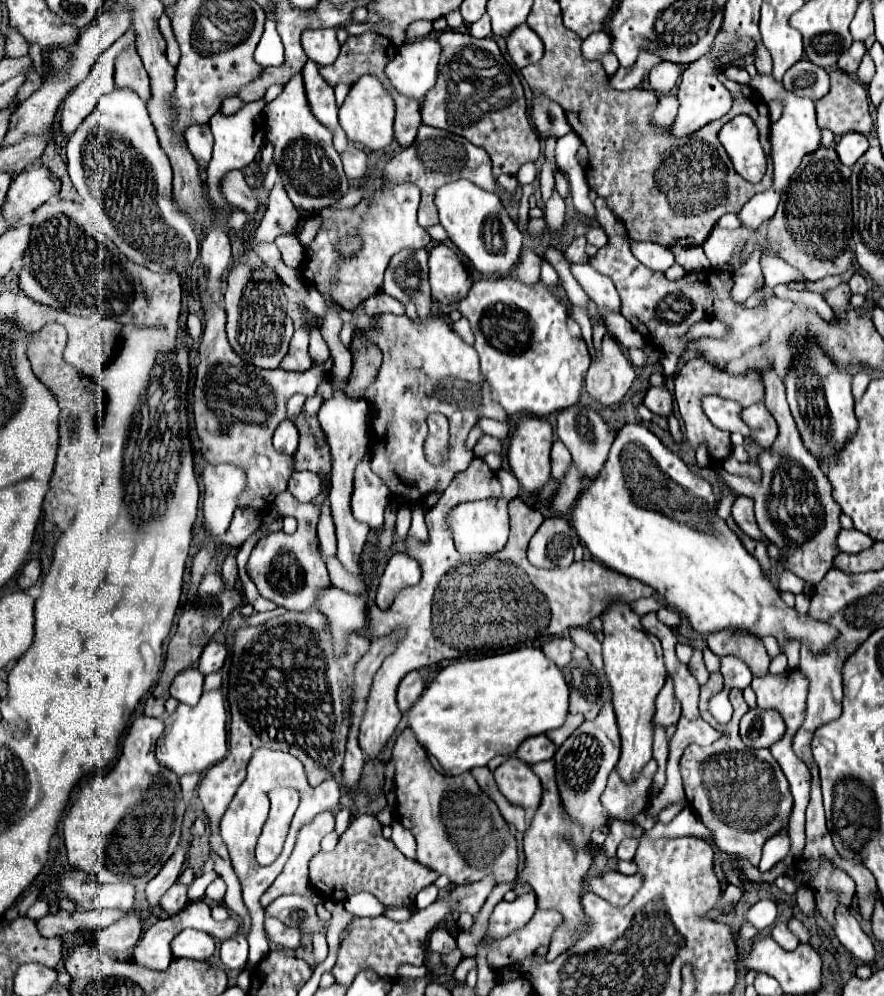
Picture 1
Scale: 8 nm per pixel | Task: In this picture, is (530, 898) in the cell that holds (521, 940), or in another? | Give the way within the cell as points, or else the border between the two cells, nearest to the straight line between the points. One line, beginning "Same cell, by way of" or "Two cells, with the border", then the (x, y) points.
Two cells, with the border (486, 936), (492, 939), (503, 939), (517, 930), (522, 930), (537, 913), (537, 908)

